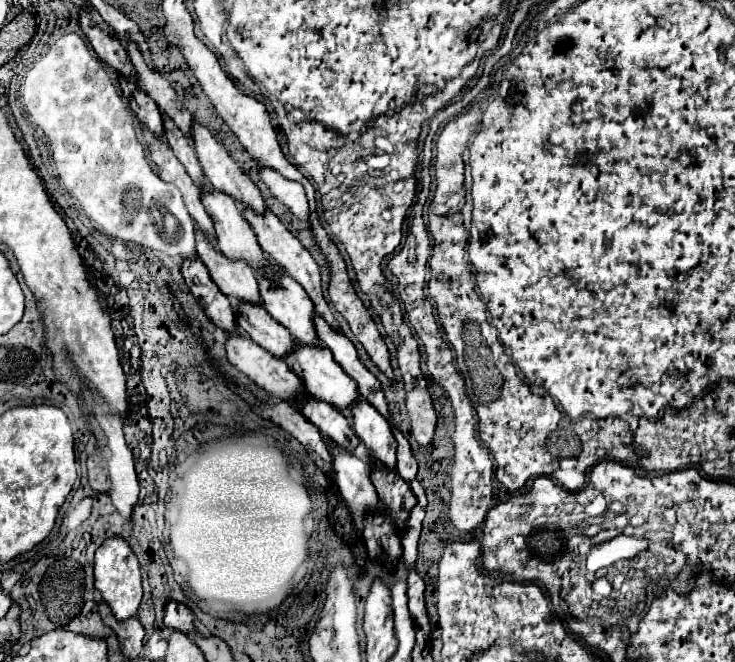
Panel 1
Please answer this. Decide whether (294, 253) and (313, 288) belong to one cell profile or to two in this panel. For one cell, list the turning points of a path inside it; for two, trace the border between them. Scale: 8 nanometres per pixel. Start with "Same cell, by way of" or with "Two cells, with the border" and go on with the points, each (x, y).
Same cell, by way of (310, 286)

